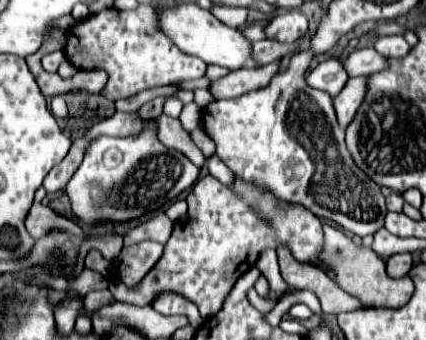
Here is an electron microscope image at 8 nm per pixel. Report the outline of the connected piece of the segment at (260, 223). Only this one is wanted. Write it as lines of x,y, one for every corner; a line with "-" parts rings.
211,175
201,177
193,185
191,193
187,195
187,205
189,205
187,215
175,221
173,235
167,241
161,259
145,275
141,285
135,289
129,289
121,281
109,283
109,291
115,295
117,301
149,305
157,293
175,291
175,293
181,293
183,297
187,297
189,301
193,301
199,307
199,313
203,319
209,319
221,309
221,305
223,305
225,297
229,295
231,287
235,285
235,281
249,267
255,265
255,261
263,249
277,249
279,245
285,245
297,261
311,261
319,255
319,243
323,243
323,231
321,231
319,217
315,217
311,211
307,211
305,207
301,207
297,203
283,203
281,199
275,199
275,195
271,195
269,191
259,191
259,187
255,187
255,183
251,183
251,181
247,183
245,179
239,179
239,177
233,177
231,185
223,185
221,181
217,181

